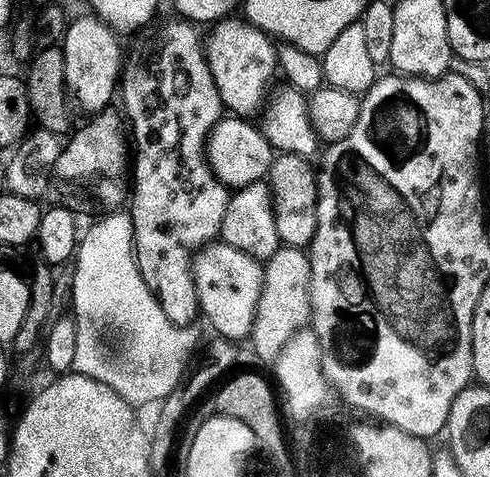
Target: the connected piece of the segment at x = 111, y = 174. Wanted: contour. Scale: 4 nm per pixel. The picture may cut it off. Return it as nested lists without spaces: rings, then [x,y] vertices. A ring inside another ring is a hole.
[[[113,107],[72,133],[73,137],[61,148],[45,187],[45,199],[52,206],[75,213],[104,215],[124,204],[127,197],[129,145],[125,143],[123,121]]]

